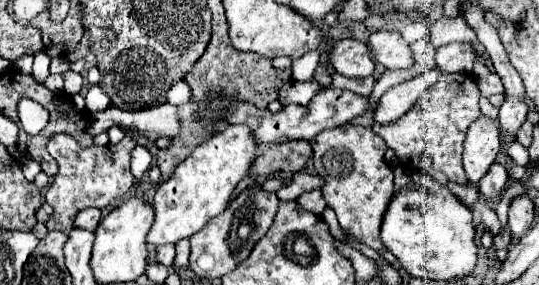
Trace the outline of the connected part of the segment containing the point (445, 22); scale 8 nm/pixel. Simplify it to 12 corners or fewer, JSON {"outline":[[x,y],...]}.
{"outline":[[456,16],[430,24],[428,40],[434,48],[462,40],[478,48],[472,28]]}

